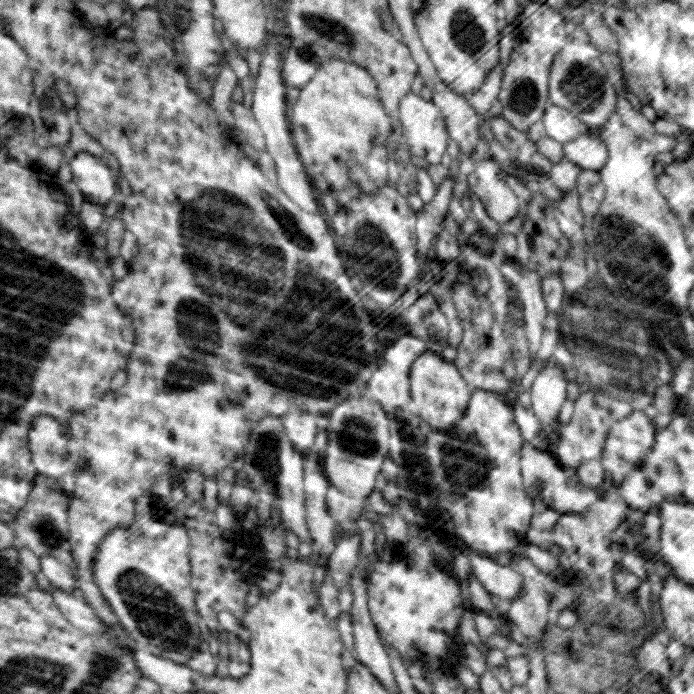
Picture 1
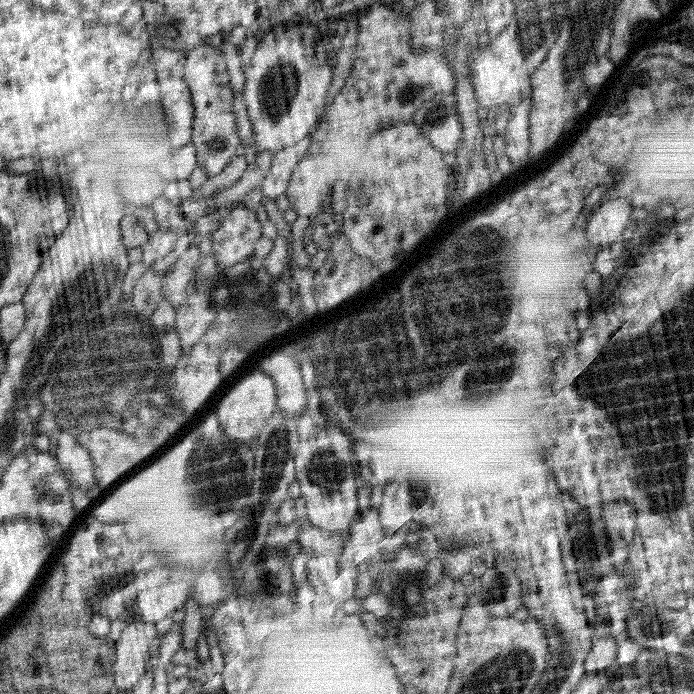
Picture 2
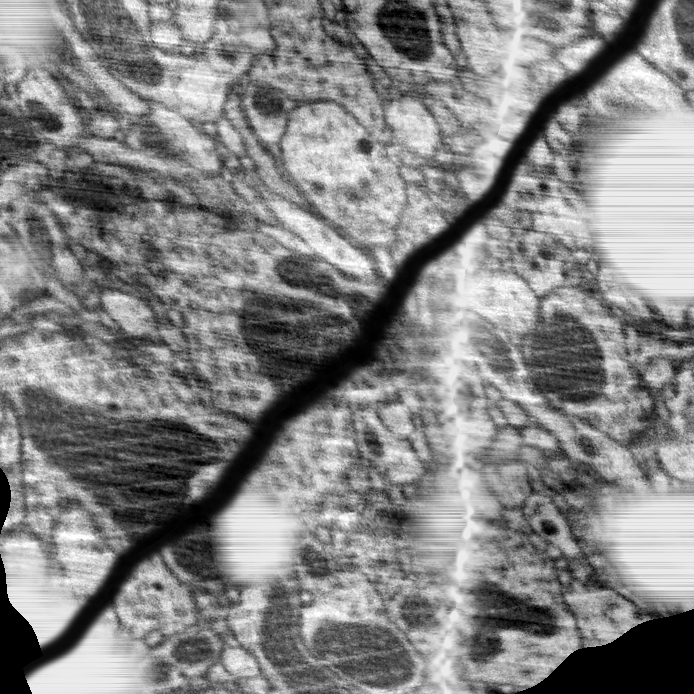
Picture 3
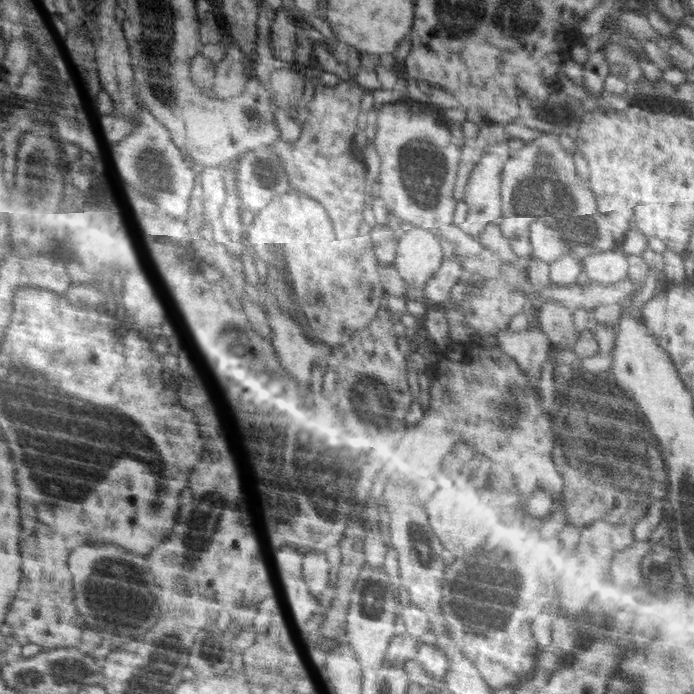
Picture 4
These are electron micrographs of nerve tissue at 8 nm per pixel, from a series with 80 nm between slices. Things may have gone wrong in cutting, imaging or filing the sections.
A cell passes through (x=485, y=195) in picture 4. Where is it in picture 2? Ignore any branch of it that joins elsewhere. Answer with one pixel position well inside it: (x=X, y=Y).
(x=214, y=138)

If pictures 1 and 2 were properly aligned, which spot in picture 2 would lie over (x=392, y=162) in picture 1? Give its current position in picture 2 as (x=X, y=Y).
(x=345, y=221)

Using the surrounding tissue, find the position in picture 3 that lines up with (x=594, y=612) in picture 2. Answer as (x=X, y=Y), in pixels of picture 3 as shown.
(x=234, y=622)

